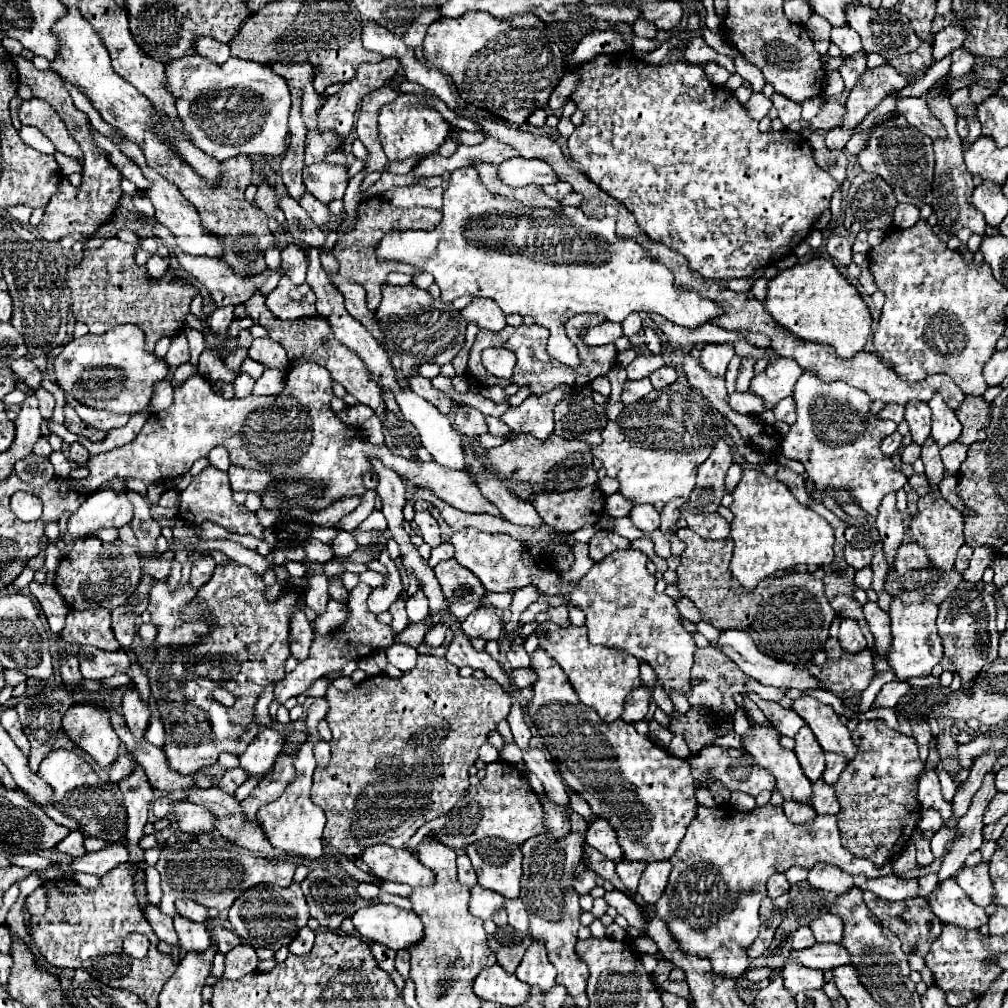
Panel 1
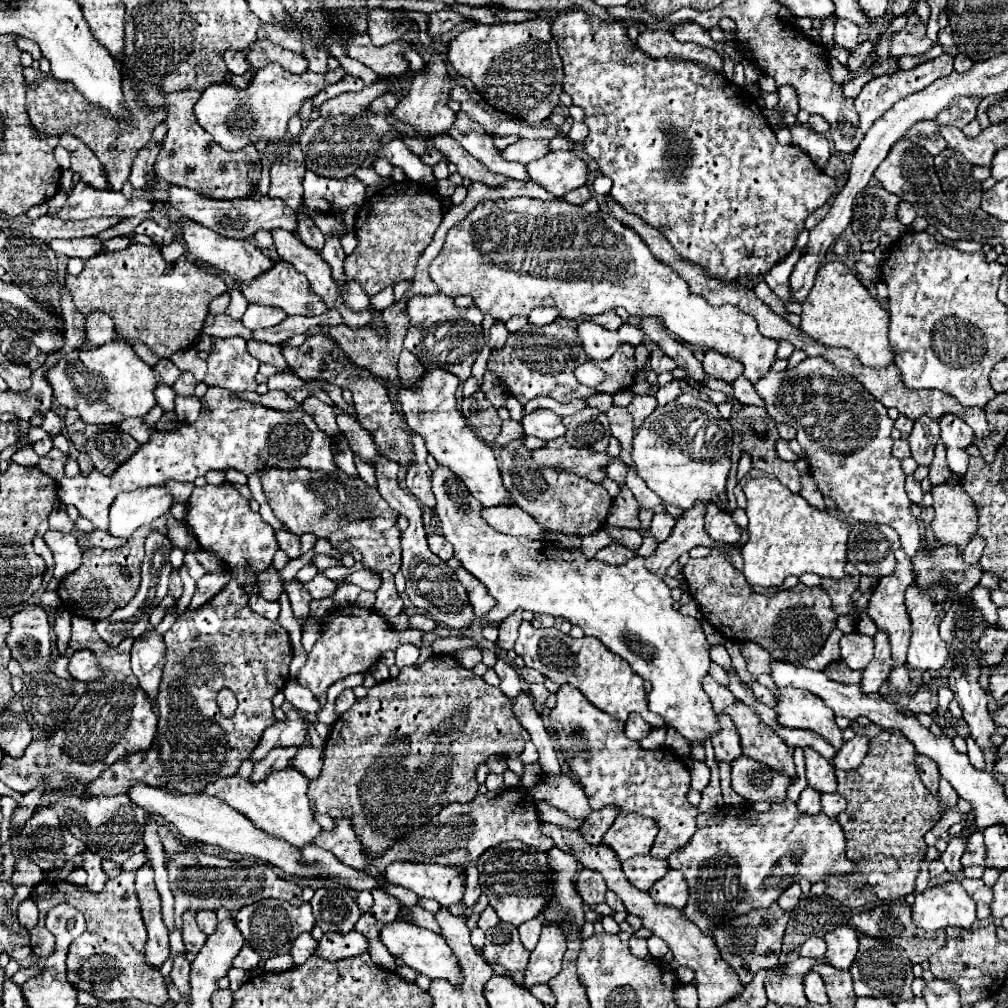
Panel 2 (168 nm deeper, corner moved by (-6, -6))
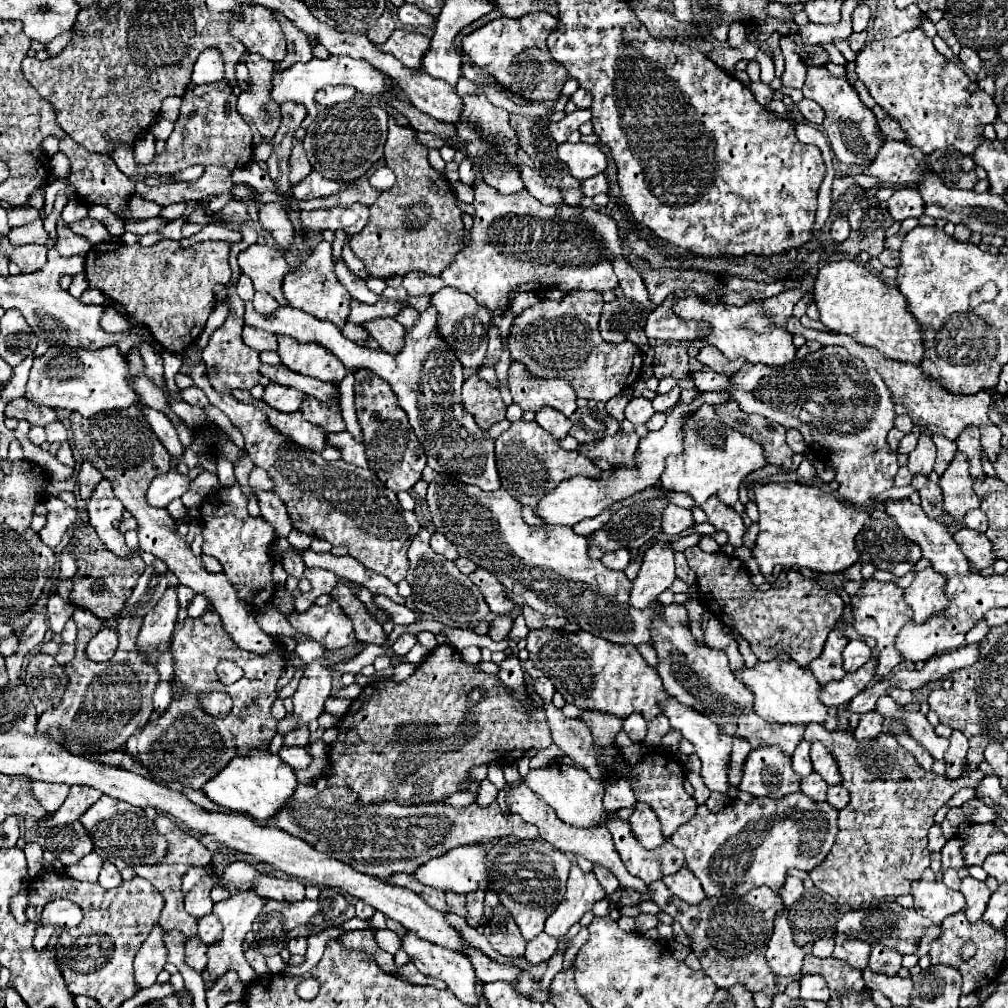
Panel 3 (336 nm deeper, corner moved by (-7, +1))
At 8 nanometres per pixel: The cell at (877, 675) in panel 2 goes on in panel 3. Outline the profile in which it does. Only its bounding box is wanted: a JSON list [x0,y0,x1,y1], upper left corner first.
[821,659,877,707]

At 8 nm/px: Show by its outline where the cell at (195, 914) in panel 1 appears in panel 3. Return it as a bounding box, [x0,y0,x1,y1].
[197,913,221,945]

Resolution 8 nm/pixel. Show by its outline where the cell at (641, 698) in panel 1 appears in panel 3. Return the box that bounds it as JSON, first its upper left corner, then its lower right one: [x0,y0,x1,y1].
[623,713,647,743]

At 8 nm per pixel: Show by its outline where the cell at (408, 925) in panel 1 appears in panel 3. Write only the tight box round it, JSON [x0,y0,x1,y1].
[403,933,477,1007]

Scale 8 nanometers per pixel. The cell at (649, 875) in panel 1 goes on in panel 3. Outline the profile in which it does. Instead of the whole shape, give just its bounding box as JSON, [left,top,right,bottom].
[661,867,705,903]

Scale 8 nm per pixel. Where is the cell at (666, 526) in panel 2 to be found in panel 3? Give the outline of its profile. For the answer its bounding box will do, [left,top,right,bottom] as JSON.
[661,505,693,537]

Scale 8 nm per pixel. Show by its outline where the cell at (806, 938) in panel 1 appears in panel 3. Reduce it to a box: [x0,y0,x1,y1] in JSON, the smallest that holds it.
[813,937,833,957]

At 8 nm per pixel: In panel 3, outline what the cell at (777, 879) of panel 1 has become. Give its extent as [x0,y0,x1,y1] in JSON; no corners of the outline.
[781,877,803,907]

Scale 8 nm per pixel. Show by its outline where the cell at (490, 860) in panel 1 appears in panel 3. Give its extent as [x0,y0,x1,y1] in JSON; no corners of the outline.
[487,839,569,941]

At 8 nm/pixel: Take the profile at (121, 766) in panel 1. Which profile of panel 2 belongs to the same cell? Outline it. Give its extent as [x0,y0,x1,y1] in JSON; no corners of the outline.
[84,580,292,796]

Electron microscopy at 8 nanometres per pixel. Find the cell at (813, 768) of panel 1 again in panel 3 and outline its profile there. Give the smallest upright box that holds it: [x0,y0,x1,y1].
[811,743,841,785]

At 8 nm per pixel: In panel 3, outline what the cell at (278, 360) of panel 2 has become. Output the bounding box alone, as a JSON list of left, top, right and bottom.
[243,325,277,353]

